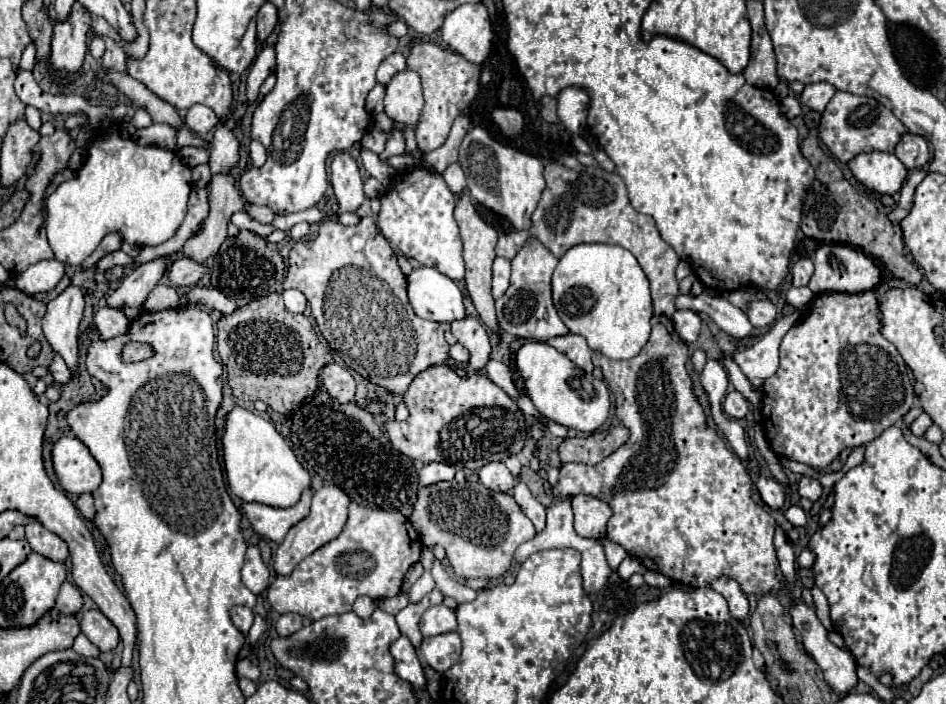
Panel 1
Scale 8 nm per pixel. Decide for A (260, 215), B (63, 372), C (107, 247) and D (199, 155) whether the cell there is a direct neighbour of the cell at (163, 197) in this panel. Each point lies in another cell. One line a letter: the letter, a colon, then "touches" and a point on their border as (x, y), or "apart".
A: apart
B: apart
C: touches (99, 243)
D: touches (183, 161)

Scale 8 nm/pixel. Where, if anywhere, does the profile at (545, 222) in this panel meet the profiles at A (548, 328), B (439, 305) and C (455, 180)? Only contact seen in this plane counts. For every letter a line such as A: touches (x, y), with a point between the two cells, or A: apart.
A: touches (541, 243)
B: apart
C: apart

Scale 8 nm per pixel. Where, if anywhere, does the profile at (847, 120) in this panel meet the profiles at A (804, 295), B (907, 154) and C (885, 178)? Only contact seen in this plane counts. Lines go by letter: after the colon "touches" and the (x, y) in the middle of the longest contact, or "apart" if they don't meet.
A: apart
B: touches (898, 140)
C: touches (869, 150)

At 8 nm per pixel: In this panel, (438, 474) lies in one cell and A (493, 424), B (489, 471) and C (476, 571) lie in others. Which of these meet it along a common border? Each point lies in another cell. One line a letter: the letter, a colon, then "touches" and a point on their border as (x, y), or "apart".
A: touches (441, 461)
B: apart
C: touches (437, 481)

